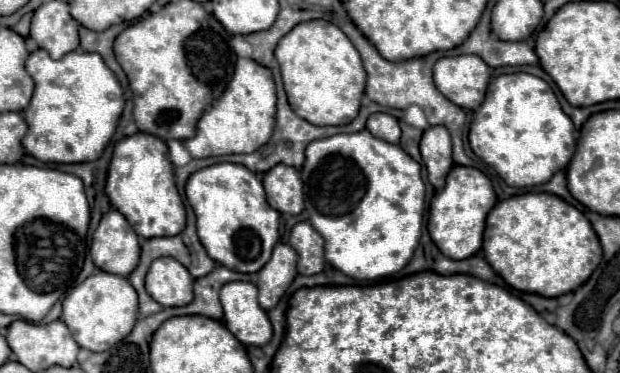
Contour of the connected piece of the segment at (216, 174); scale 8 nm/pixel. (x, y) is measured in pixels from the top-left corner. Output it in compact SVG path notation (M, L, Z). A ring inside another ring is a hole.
M217 163L217 165L205 167L189 177L189 181L185 185L185 197L197 217L197 235L199 235L207 255L215 263L229 267L231 271L255 273L269 261L275 243L280 240L280 213L277 213L273 207L269 207L260 174L253 173L247 167L241 167L237 163Z

